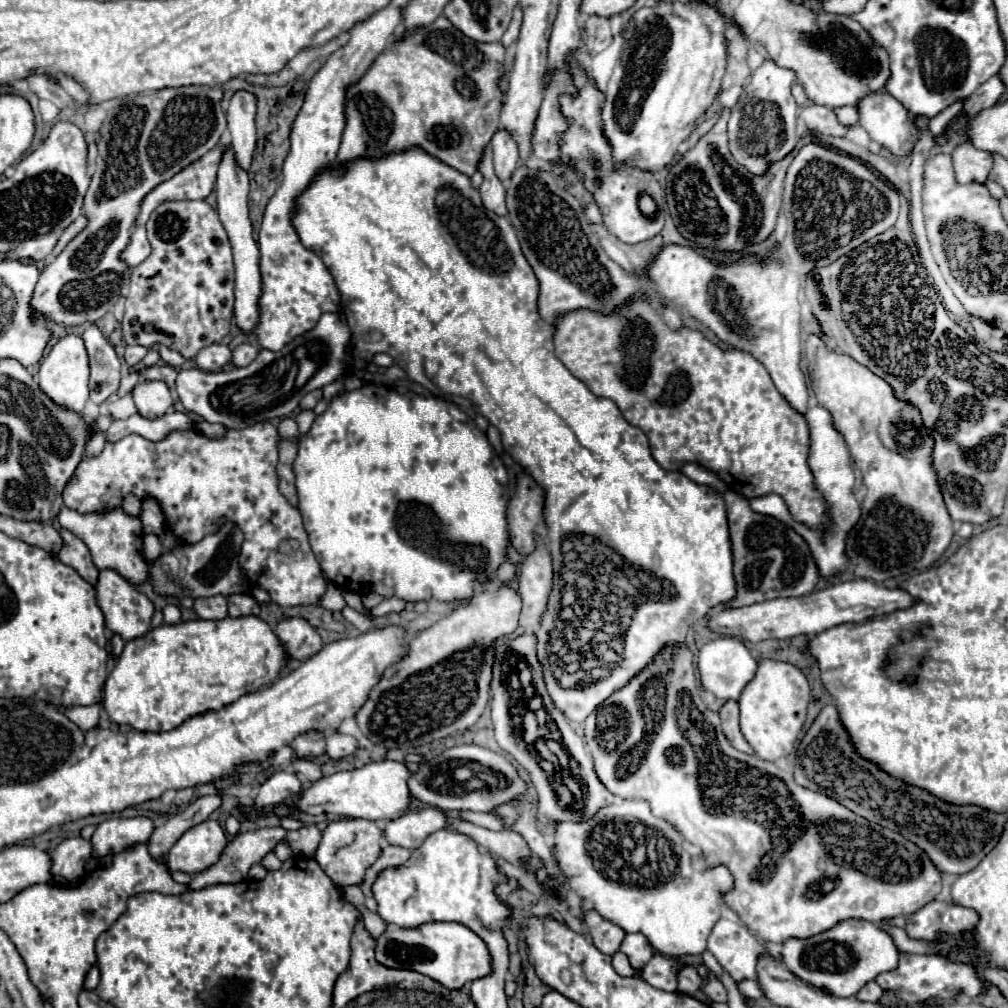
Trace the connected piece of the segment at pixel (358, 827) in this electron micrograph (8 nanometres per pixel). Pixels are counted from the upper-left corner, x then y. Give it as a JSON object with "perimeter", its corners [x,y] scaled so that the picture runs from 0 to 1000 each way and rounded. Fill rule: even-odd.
{"perimeter":[[[338,813],[338,815],[328,815],[324,823],[320,825],[320,833],[314,841],[313,853],[320,861],[324,869],[334,879],[346,879],[346,877],[358,877],[362,863],[372,857],[378,845],[378,831],[380,823],[368,815],[368,813]]]}

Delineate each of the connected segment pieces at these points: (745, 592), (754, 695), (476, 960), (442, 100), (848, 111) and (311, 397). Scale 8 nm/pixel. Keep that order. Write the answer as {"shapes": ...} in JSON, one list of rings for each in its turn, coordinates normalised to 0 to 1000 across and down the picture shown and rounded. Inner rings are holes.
{"shapes":[[[[725,486],[719,488],[717,496],[721,504],[721,516],[723,516],[727,569],[729,569],[729,581],[731,581],[729,593],[719,597],[717,601],[735,603],[735,601],[749,599],[753,595],[789,593],[789,591],[803,589],[813,575],[813,567],[799,536],[777,518],[765,512],[747,508],[743,498],[731,488],[725,488]]],[[[755,655],[751,669],[737,683],[733,692],[735,702],[735,726],[747,746],[757,754],[779,752],[789,745],[797,716],[801,712],[801,700],[805,694],[805,683],[799,669],[783,659],[773,655]],[[757,722],[771,722],[771,726],[757,726]]],[[[426,915],[408,923],[386,921],[376,929],[374,952],[386,960],[402,960],[422,966],[447,982],[455,982],[463,974],[487,966],[489,960],[483,937],[463,919],[453,915]]],[[[436,16],[430,24],[426,26],[420,26],[420,28],[412,28],[408,32],[400,32],[396,38],[392,38],[374,58],[372,62],[368,63],[368,67],[348,85],[344,85],[342,89],[342,129],[340,129],[340,139],[338,139],[338,147],[336,147],[336,155],[334,155],[334,167],[340,171],[342,163],[348,161],[348,159],[354,159],[354,157],[360,157],[360,155],[368,155],[368,159],[376,159],[376,155],[384,155],[388,151],[402,151],[404,147],[420,147],[424,153],[432,155],[434,159],[438,159],[439,163],[463,173],[463,175],[469,175],[469,171],[473,169],[473,161],[475,161],[475,151],[483,145],[483,141],[487,139],[489,131],[495,127],[495,111],[497,111],[497,89],[493,87],[493,79],[495,75],[501,71],[499,67],[499,62],[501,62],[501,48],[493,42],[493,44],[477,44],[477,42],[471,42],[469,40],[469,46],[467,46],[467,40],[457,34],[441,16]]],[[[836,105],[836,107],[828,107],[828,113],[832,117],[832,121],[836,123],[850,123],[850,109],[844,105]]],[[[309,387],[307,391],[301,393],[301,397],[299,397],[299,405],[301,405],[301,407],[311,407],[313,401],[314,401],[318,395],[320,395],[320,389],[318,389],[318,387]]]]}

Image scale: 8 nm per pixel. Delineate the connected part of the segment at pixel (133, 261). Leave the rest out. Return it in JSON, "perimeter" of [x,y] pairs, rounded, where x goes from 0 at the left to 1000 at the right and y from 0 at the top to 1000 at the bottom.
{"perimeter":[[[138,224],[138,226],[132,228],[132,238],[130,238],[130,242],[124,246],[124,250],[120,252],[120,256],[122,256],[128,264],[136,264],[136,262],[140,262],[148,252],[150,252],[150,242],[146,242],[146,228],[144,228],[144,224]]]}

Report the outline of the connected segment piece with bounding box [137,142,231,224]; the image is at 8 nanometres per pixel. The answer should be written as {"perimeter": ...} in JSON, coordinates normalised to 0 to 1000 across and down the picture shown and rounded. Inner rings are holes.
{"perimeter":[[[217,143],[205,155],[197,157],[193,163],[188,163],[182,171],[174,173],[170,179],[158,183],[152,190],[144,194],[140,200],[140,212],[136,222],[146,222],[150,210],[162,202],[162,198],[203,198],[213,185],[215,167],[221,159],[221,151],[225,151],[229,143]]]}

